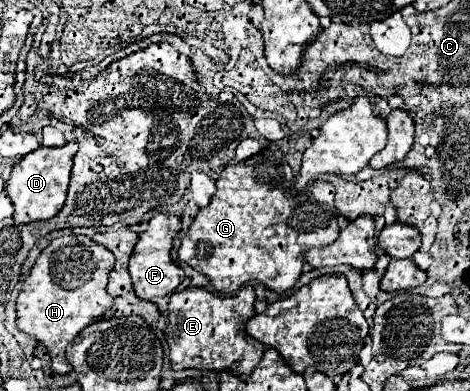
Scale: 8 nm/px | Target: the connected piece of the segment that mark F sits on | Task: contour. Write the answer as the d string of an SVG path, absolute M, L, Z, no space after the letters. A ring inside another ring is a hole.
M157 214L149 220L147 230L139 236L139 242L129 258L129 274L133 278L133 290L139 298L155 302L161 296L169 296L175 292L175 288L185 280L183 268L179 268L171 260L171 246L173 238L181 230L181 218L175 214Z

